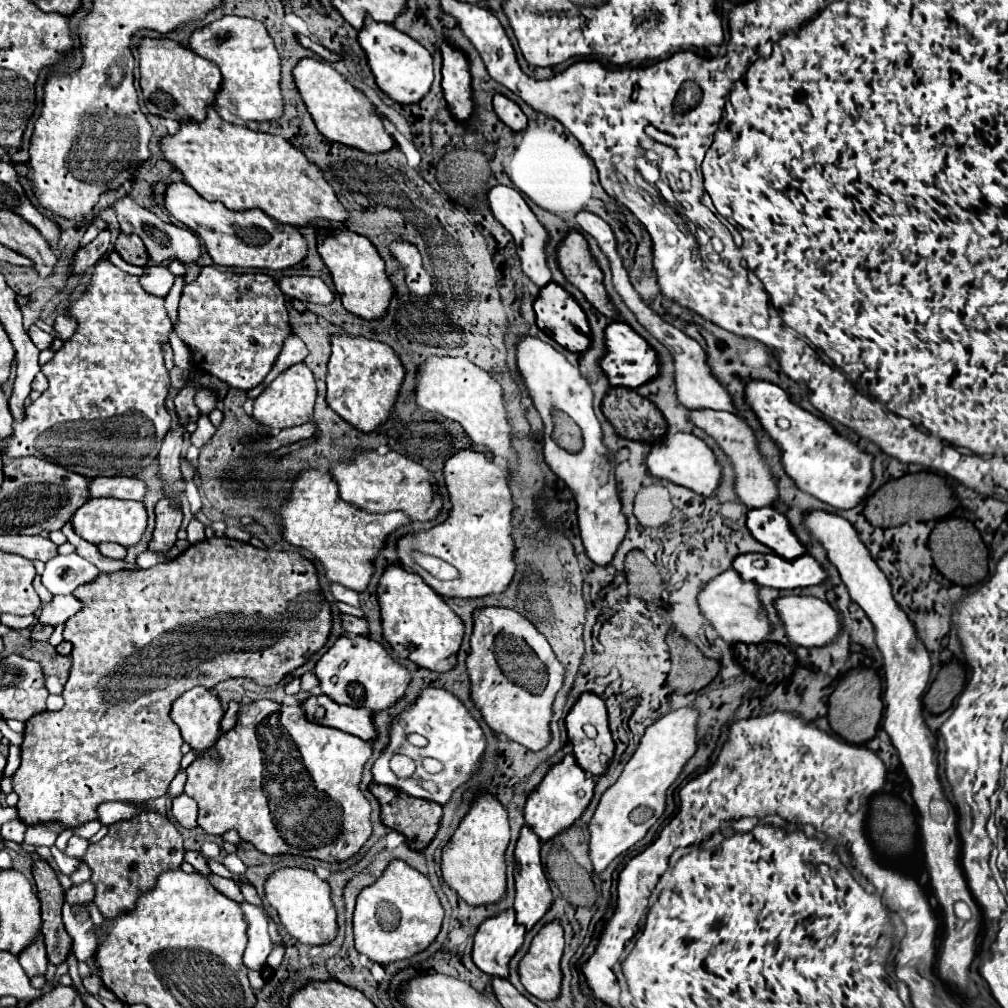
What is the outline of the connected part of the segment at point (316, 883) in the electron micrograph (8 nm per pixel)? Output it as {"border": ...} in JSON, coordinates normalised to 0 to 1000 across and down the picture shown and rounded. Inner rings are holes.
{"border":[[[280,861],[264,873],[264,891],[274,901],[280,919],[300,937],[325,937],[333,931],[333,901],[327,891],[325,875],[300,861]]]}

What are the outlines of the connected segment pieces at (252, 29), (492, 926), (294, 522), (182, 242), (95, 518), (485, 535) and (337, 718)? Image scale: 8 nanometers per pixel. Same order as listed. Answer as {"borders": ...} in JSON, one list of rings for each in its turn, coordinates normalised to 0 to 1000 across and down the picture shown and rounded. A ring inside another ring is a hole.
{"borders":[[[[222,16],[204,28],[198,28],[188,38],[188,50],[196,56],[216,63],[220,71],[220,89],[216,91],[216,105],[228,109],[240,119],[274,119],[280,115],[278,93],[278,56],[264,30],[264,26],[250,18]]],[[[510,903],[480,913],[470,929],[470,956],[484,968],[504,970],[504,954],[516,942],[520,925],[522,923],[512,915]]],[[[304,466],[294,474],[290,492],[280,500],[278,510],[282,536],[312,550],[312,554],[319,558],[321,567],[329,577],[335,577],[351,587],[361,587],[365,583],[371,567],[371,556],[383,542],[383,534],[391,526],[409,520],[409,514],[401,508],[367,510],[359,504],[343,500],[335,492],[335,480],[331,480],[331,474],[313,466]]],[[[129,194],[119,196],[113,202],[113,208],[117,212],[117,220],[119,220],[119,230],[121,232],[137,232],[145,244],[147,256],[153,262],[161,262],[165,258],[177,258],[181,262],[188,262],[188,260],[196,260],[198,258],[198,240],[196,234],[181,224],[173,224],[171,220],[163,220],[161,216],[157,216],[151,208],[145,208],[137,202],[131,200]]],[[[89,494],[81,504],[75,506],[71,514],[73,528],[93,540],[101,538],[117,538],[121,542],[133,542],[141,534],[145,526],[145,504],[141,498],[133,496],[117,496],[117,494]]],[[[456,446],[440,460],[442,482],[448,498],[448,508],[442,518],[417,528],[413,532],[403,532],[395,538],[395,552],[403,565],[419,571],[419,575],[442,593],[478,593],[486,589],[500,587],[512,567],[510,558],[510,536],[508,536],[508,490],[504,484],[504,464],[502,460],[484,456],[478,448]],[[409,548],[419,548],[446,558],[454,567],[454,575],[438,577],[417,563]]],[[[308,690],[300,702],[304,704],[306,712],[312,712],[313,700],[321,702],[321,712],[317,712],[317,718],[339,724],[343,728],[355,730],[359,734],[373,734],[373,722],[369,716],[369,706],[363,706],[359,702],[347,702],[347,700],[337,700],[325,690]]]]}

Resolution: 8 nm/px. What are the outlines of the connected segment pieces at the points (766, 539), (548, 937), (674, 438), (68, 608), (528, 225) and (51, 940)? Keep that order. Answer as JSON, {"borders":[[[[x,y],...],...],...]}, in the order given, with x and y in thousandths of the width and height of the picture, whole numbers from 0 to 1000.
{"borders":[[[[770,504],[744,506],[742,526],[754,540],[766,544],[776,554],[792,554],[800,548],[784,524],[784,518]]],[[[546,915],[532,927],[524,946],[518,950],[514,958],[516,972],[528,988],[540,994],[548,994],[556,988],[558,944],[560,944],[560,923],[556,915]]],[[[677,429],[661,431],[655,438],[645,442],[645,448],[641,452],[641,464],[647,472],[653,472],[669,480],[675,480],[679,484],[685,484],[698,494],[710,492],[714,476],[716,476],[716,462],[710,450],[702,444],[702,440],[688,431],[677,431]]],[[[67,589],[67,591],[54,591],[54,595],[46,601],[42,601],[40,607],[40,619],[50,619],[50,621],[58,621],[63,619],[69,611],[73,611],[77,605],[81,605],[81,597]]],[[[490,185],[486,190],[484,190],[484,200],[488,204],[488,210],[490,214],[500,222],[500,226],[510,234],[510,240],[514,242],[514,254],[518,258],[518,268],[520,272],[530,280],[534,282],[536,286],[542,284],[548,274],[546,274],[546,266],[542,262],[542,242],[544,242],[544,230],[542,226],[534,220],[534,216],[530,214],[530,210],[526,208],[526,204],[522,202],[520,194],[512,188],[512,187],[506,187],[506,185]]],[[[36,853],[32,859],[32,867],[36,873],[38,891],[42,895],[42,929],[46,937],[46,948],[50,956],[60,958],[67,950],[71,940],[71,931],[62,917],[63,883],[48,855]]]]}

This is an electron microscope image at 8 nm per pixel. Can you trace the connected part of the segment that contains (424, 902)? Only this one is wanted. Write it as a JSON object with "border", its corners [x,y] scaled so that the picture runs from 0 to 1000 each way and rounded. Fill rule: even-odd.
{"border":[[[399,853],[387,855],[383,865],[353,893],[351,903],[351,938],[377,958],[407,950],[423,942],[437,925],[440,901],[427,873]]]}

